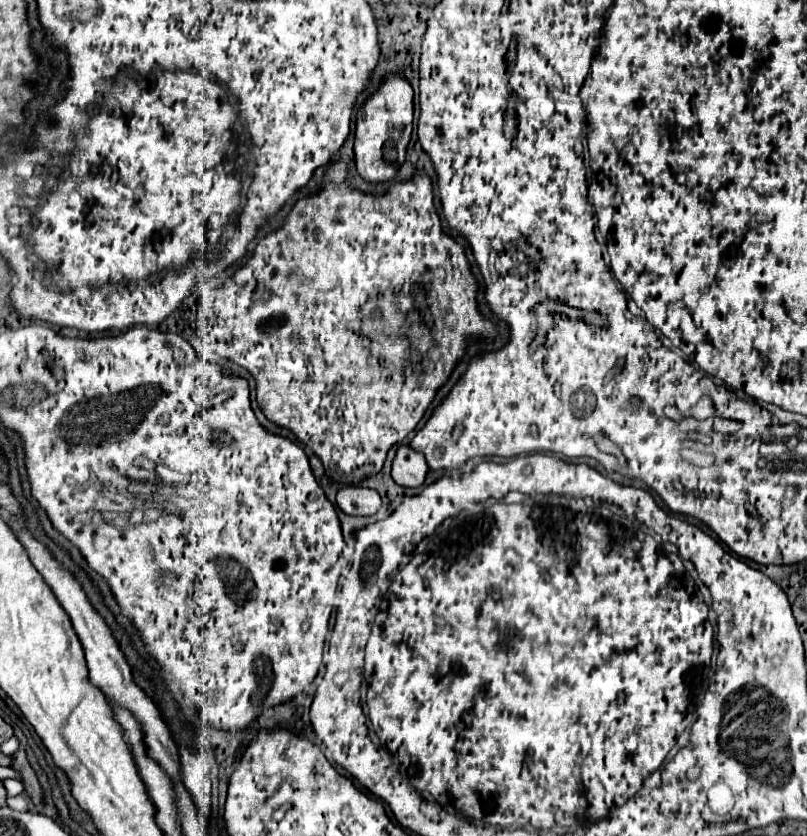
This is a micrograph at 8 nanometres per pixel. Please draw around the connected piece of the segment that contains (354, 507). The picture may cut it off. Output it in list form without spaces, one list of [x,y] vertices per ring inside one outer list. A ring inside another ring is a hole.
[[[347,485],[336,495],[337,507],[353,517],[371,517],[381,507],[381,497],[377,491],[362,486]]]

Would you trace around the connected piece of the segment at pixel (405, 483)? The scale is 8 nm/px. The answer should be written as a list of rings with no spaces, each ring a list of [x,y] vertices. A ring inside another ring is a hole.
[[[401,445],[393,459],[393,481],[401,487],[415,489],[423,485],[427,475],[427,465],[421,453],[411,449],[409,445]]]

